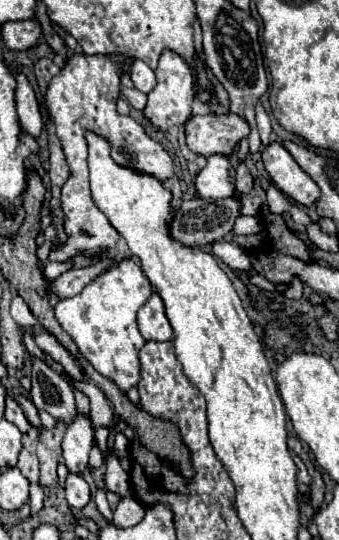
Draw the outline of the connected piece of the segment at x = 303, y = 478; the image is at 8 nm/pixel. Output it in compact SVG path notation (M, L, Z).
M292 452L291 458L293 458L293 462L295 462L295 466L297 466L297 482L299 484L311 484L311 476L307 474L307 468L305 468L305 464L301 462L301 458L297 456L294 452Z

